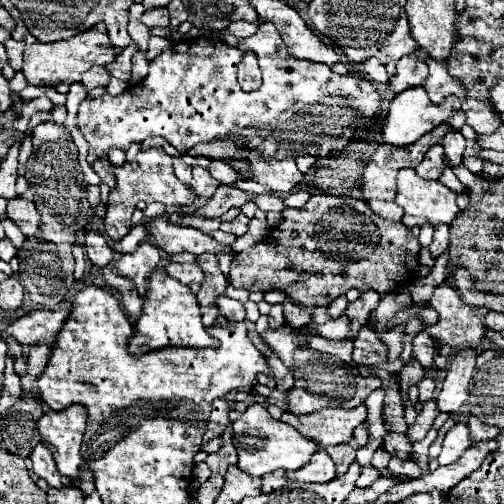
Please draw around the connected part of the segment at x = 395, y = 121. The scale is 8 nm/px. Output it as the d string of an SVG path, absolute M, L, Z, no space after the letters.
M411 87L403 93L397 93L395 99L391 99L389 113L383 125L383 141L391 145L411 145L427 131L435 129L439 123L445 123L447 119L451 119L453 113L455 113L453 105L435 105L427 99L427 93L423 91L423 87Z

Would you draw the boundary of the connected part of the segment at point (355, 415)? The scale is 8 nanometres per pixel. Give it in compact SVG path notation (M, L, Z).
M365 405L355 409L323 409L311 415L283 413L283 423L293 425L303 437L319 443L321 449L329 445L347 443L353 437L353 429L365 421Z

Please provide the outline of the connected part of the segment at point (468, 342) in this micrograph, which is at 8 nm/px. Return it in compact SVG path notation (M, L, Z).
M447 283L439 285L429 301L439 311L439 321L427 327L435 341L443 341L455 349L477 348L485 327L483 319L461 299L461 295Z

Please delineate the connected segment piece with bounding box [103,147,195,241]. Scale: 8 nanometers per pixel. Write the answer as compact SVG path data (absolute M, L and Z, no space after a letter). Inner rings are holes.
M157 147L157 149L139 151L133 161L125 161L119 167L111 167L111 172L115 175L117 183L115 183L115 189L111 189L111 193L109 193L107 215L105 215L103 223L105 223L105 233L113 241L121 241L129 233L129 229L131 229L131 215L135 211L137 201L145 201L145 203L159 201L163 205L179 205L179 207L181 205L193 205L195 195L193 195L193 191L187 185L183 185L173 175L171 159L173 159L171 155L167 155L161 147Z

